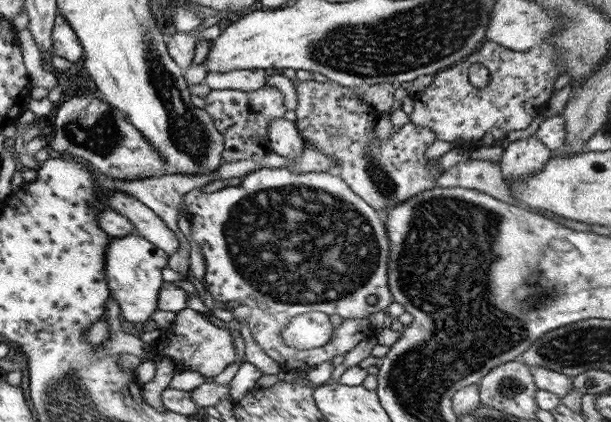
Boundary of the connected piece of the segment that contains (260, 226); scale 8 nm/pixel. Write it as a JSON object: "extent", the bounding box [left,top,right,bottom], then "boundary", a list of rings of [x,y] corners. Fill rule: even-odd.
{"extent":[182,168,392,371],"boundary":[[[258,168],[253,172],[240,177],[241,181],[236,186],[226,186],[213,192],[202,192],[199,189],[193,189],[183,195],[182,208],[189,222],[189,234],[193,242],[199,246],[205,270],[203,280],[207,284],[207,292],[211,295],[212,300],[216,303],[216,308],[225,305],[241,305],[249,308],[249,318],[244,323],[249,327],[251,338],[259,349],[265,352],[269,358],[272,358],[280,364],[282,370],[300,371],[307,370],[308,367],[315,366],[331,358],[325,358],[325,350],[321,347],[310,350],[297,350],[285,345],[280,337],[281,330],[285,324],[305,312],[323,312],[327,317],[336,314],[345,318],[369,318],[370,314],[384,310],[386,306],[392,303],[392,296],[387,286],[386,264],[388,257],[388,240],[386,230],[383,226],[382,219],[360,196],[357,196],[337,175],[331,175],[326,171],[301,173],[287,170],[287,168]]]}

